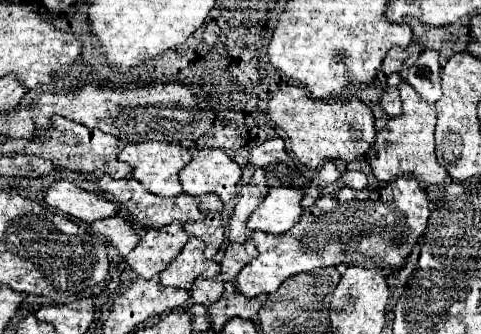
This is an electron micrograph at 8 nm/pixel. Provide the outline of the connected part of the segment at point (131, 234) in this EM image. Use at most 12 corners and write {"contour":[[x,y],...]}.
{"contour":[[99,219],[91,231],[129,255],[141,231],[129,219]]}

